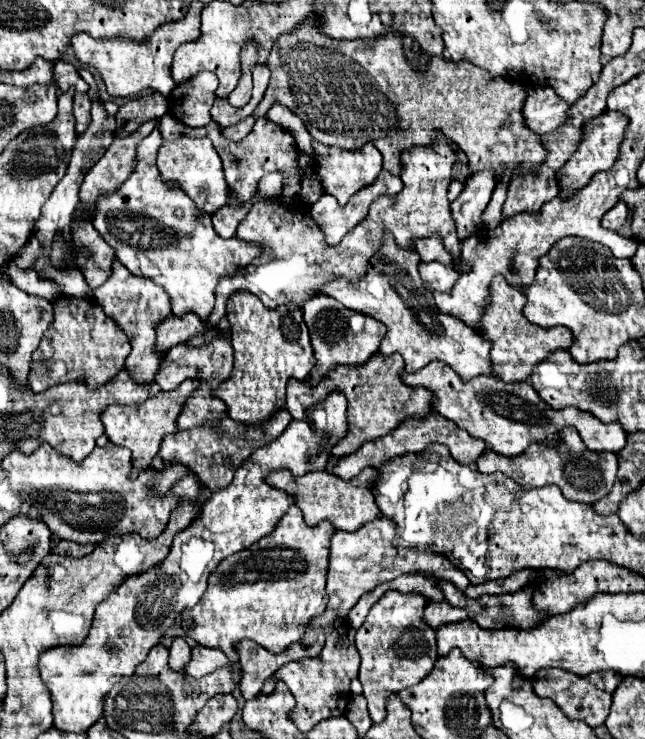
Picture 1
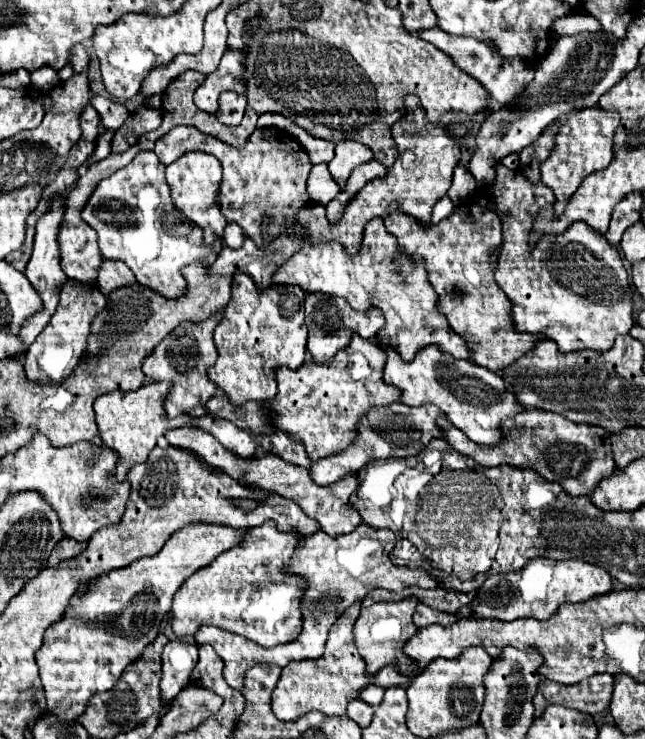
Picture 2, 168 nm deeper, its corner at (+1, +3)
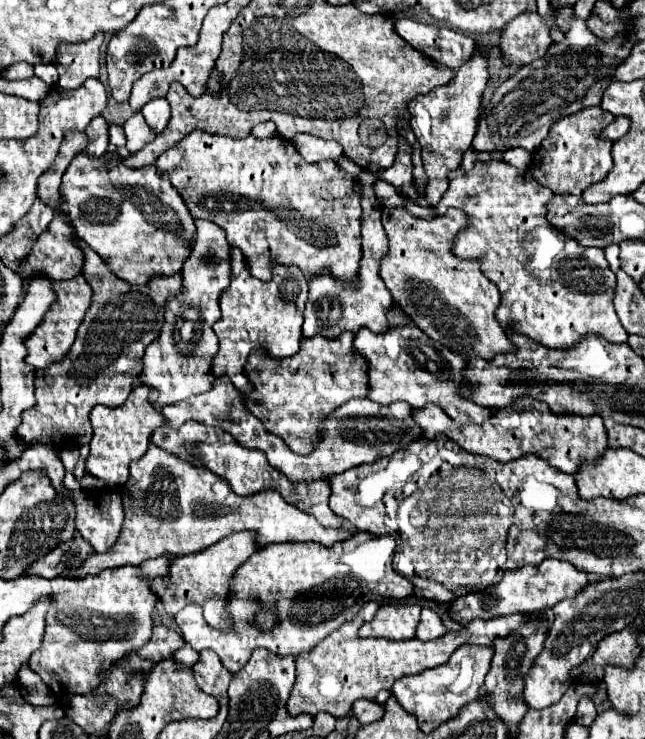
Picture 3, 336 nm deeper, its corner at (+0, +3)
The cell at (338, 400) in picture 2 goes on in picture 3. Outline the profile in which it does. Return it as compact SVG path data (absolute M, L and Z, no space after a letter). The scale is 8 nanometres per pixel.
M340 333L336 339L316 335L310 339L302 339L300 351L286 359L274 359L268 353L264 353L264 349L254 349L252 355L248 357L244 373L246 373L248 381L254 385L254 391L244 395L244 403L246 403L248 411L254 413L254 417L258 417L270 433L278 435L288 445L290 451L294 451L298 455L308 455L312 451L314 443L318 441L318 429L316 429L318 423L324 421L324 417L328 417L328 413L332 413L336 407L344 405L352 397L368 395L366 361L354 353L352 339L354 339L352 333Z

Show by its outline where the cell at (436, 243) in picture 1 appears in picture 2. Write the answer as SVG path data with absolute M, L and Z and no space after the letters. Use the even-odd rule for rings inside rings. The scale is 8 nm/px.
M463 205L457 207L457 211L447 219L431 225L431 229L415 225L415 219L403 217L403 213L391 213L391 217L385 217L383 221L387 231L397 237L399 247L405 253L425 259L429 281L439 295L439 309L447 315L451 329L467 337L467 345L475 349L475 357L471 359L477 365L499 373L541 341L539 335L521 333L515 329L511 317L513 303L493 277L497 258L489 253L499 247L503 239L501 219L495 211L481 205ZM471 257L476 257L473 265ZM455 287L463 289L463 297L455 297L455 293L451 293Z

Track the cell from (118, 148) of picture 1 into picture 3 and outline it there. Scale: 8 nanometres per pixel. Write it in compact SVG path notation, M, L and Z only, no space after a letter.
M134 113L126 123L124 123L124 133L126 133L126 147L130 153L136 153L140 151L144 145L152 143L154 137L152 137L152 129L148 129L148 123L144 121L144 115L142 113Z

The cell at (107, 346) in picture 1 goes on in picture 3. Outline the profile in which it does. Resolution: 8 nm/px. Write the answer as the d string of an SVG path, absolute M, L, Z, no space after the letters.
M80 275L72 277L70 281L54 281L52 289L56 293L56 301L50 305L50 309L44 315L44 319L40 321L40 325L24 339L24 345L28 351L26 363L32 365L34 369L46 369L48 365L60 361L60 357L64 357L68 353L68 349L72 347L72 341L77 335L78 325L84 319L84 313L88 311L88 305L92 299L90 285Z

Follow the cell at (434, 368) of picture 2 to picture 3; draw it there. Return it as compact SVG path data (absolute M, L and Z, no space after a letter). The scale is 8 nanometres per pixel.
M416 323L390 327L386 333L372 333L362 327L354 335L352 347L354 353L368 363L368 399L376 403L388 405L394 401L406 401L414 409L434 403L456 423L482 423L492 415L492 411L472 405L472 401L464 401L464 397L456 397L456 389L460 389L460 373L464 371L466 361L448 347L432 341L416 327Z

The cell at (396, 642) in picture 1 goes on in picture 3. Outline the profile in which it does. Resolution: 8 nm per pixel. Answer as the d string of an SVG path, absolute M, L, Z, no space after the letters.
M382 605L374 621L362 625L360 637L412 639L420 621L420 605Z

